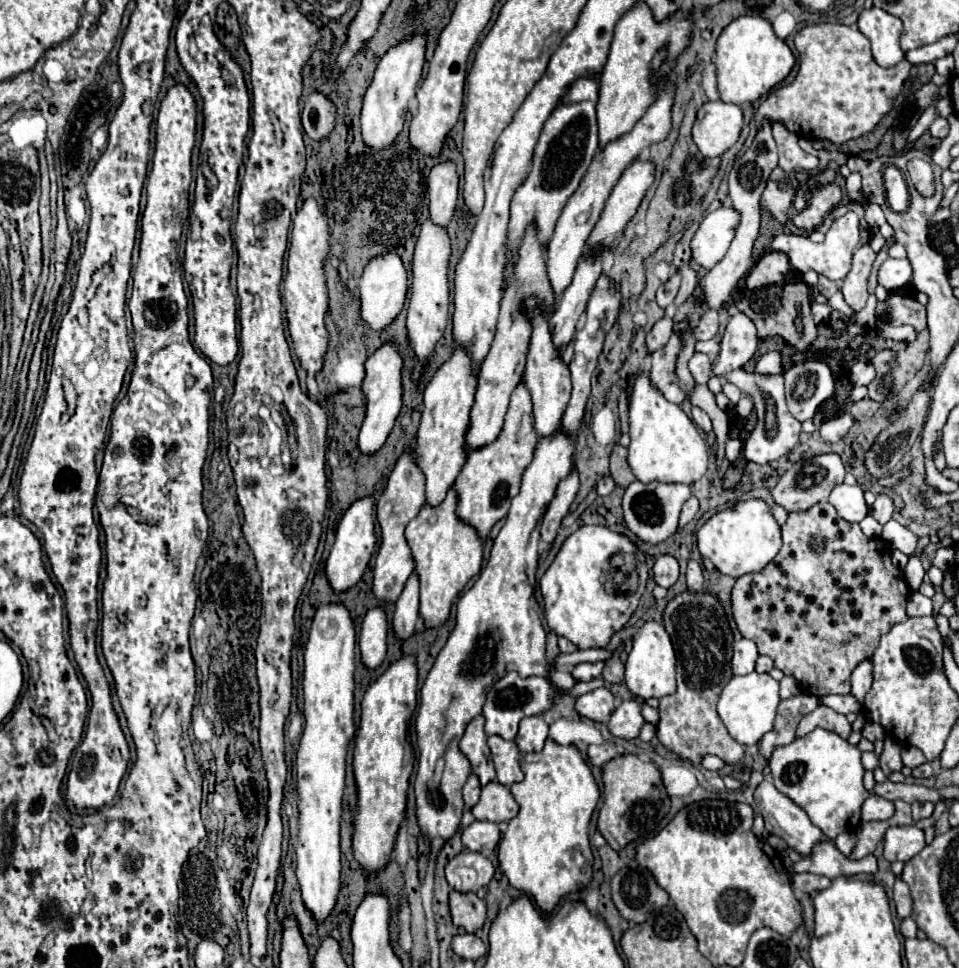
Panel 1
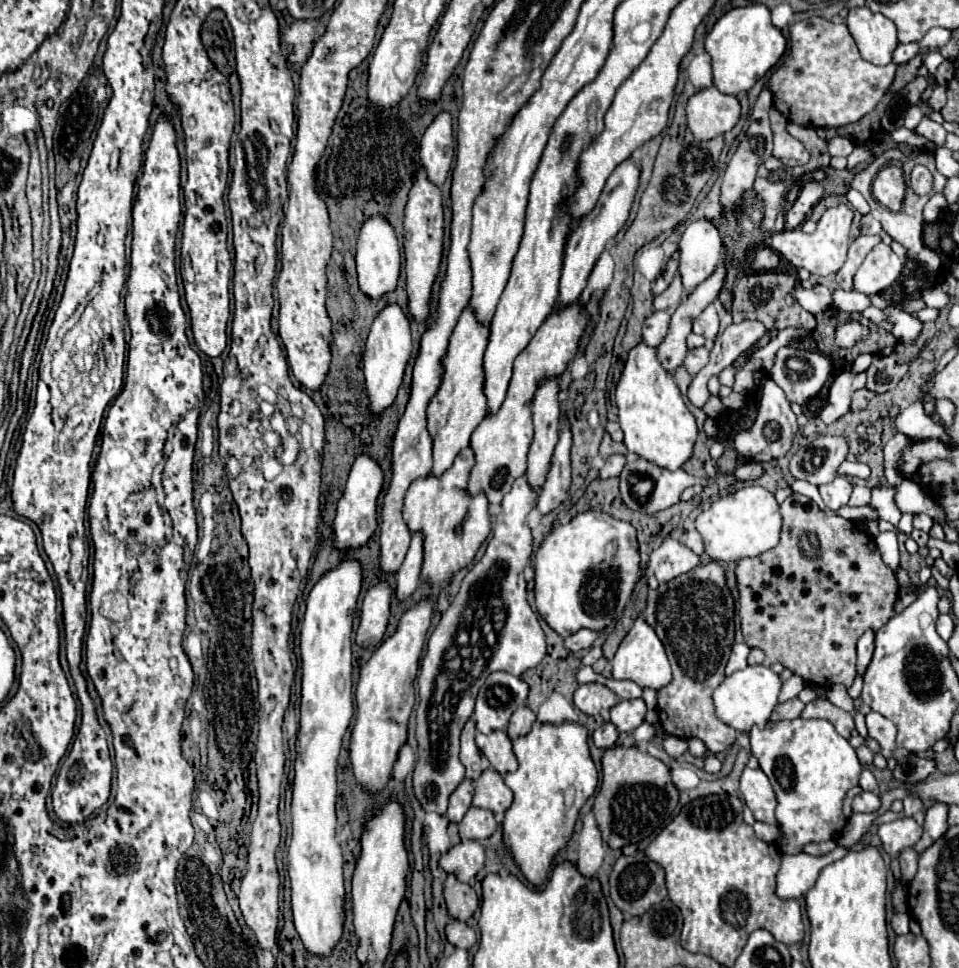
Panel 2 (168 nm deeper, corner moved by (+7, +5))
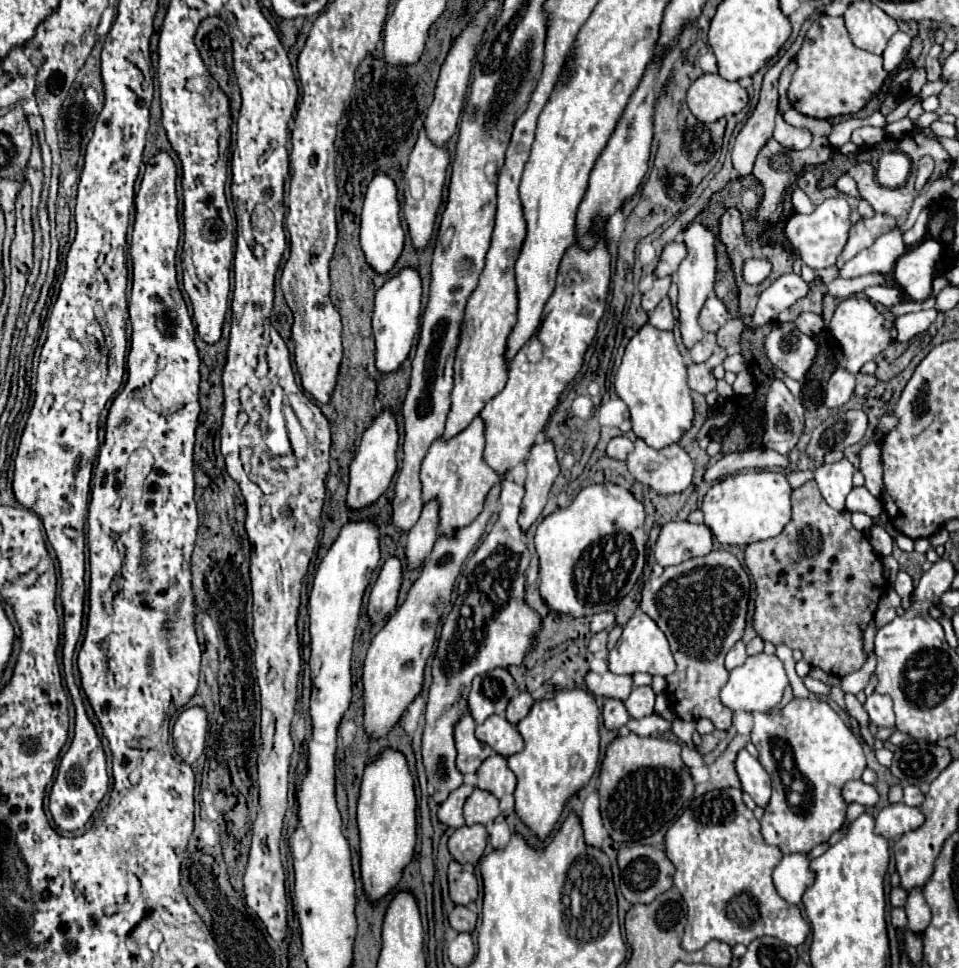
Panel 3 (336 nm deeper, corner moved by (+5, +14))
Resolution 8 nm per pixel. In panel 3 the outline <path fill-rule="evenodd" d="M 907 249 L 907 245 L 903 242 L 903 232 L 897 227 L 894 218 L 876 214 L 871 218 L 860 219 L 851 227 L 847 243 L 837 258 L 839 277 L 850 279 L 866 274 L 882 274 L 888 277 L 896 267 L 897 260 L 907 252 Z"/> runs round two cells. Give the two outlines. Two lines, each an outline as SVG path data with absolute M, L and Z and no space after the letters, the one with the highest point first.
M876 214L871 218L860 219L851 227L849 238L840 257L837 258L836 266L842 268L846 262L855 258L861 250L869 248L878 237L897 228L894 218L884 214Z
M897 227L878 237L872 246L861 250L855 258L839 268L839 277L850 279L866 274L882 274L888 277L907 249L903 242L903 232Z

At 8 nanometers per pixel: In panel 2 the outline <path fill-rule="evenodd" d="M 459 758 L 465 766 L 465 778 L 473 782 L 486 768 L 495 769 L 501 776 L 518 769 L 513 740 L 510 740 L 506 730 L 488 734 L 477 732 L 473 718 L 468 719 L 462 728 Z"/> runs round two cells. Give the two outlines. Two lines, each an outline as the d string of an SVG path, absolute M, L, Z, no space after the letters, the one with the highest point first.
M468 719L462 728L459 742L459 758L462 766L465 766L465 778L473 782L480 777L486 768L490 768L487 758L478 750L475 743L476 722Z
M506 730L492 731L492 733L475 733L475 743L478 750L487 758L490 768L495 769L501 776L516 771L518 760L513 751L513 740L506 734Z

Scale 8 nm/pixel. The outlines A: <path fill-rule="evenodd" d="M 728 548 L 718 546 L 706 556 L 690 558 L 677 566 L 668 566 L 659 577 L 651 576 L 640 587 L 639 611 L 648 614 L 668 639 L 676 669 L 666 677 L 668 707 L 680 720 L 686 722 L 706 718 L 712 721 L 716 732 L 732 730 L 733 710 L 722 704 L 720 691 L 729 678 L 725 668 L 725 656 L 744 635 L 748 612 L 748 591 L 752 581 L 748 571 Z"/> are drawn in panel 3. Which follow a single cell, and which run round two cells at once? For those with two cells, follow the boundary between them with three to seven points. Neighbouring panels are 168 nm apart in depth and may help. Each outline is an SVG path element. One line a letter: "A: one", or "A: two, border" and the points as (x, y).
A: one

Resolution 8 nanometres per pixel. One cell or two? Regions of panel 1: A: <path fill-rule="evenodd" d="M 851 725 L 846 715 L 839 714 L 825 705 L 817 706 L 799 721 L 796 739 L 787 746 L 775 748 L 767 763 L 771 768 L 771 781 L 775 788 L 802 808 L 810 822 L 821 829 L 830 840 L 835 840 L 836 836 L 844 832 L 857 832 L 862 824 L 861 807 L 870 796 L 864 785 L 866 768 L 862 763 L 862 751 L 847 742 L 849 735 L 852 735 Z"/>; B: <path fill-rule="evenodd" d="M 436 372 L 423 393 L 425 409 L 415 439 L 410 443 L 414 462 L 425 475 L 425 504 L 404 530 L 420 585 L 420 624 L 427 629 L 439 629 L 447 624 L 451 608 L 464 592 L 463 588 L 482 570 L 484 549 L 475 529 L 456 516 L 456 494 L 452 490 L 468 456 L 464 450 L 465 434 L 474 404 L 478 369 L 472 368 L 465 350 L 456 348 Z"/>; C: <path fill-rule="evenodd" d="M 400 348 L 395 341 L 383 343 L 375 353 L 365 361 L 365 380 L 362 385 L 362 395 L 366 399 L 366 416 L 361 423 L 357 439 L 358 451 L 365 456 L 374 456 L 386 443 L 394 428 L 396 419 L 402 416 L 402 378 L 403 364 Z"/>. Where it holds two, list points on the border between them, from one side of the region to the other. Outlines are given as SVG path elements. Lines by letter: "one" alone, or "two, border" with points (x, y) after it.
A: two, border (796, 738), (805, 735), (815, 727), (822, 727), (834, 731), (846, 739)
B: two, border (451, 489), (446, 492), (444, 498), (438, 504), (431, 506), (425, 503)
C: one

